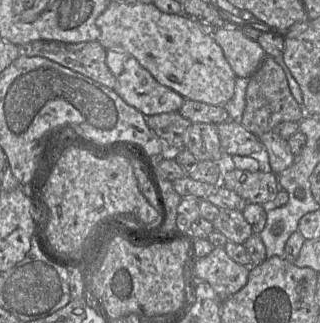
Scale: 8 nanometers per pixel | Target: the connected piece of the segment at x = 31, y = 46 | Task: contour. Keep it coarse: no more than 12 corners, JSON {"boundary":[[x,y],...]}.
{"boundary":[[34,41],[20,56],[47,58],[110,89],[98,41]]}

